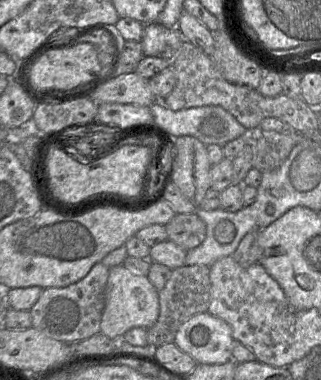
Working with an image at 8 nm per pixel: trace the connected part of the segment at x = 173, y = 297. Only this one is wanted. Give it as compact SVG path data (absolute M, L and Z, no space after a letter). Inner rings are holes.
M184 265L172 270L163 289L158 291L159 316L155 324L147 329L149 347L155 349L167 343L174 343L175 335L182 323L198 313L208 311L210 304L209 266Z

